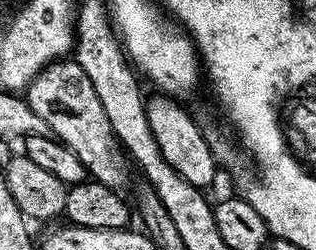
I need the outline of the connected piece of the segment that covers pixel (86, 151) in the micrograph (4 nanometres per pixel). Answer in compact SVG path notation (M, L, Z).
M62 59L46 65L45 70L24 90L23 97L30 110L50 127L52 136L79 155L85 164L86 174L92 180L108 189L124 190L124 185L129 181L130 166L117 138L113 136L111 123L107 123L103 103L99 103L99 95L95 95L95 87L91 87L91 79L87 79L87 71L79 67L76 59Z

